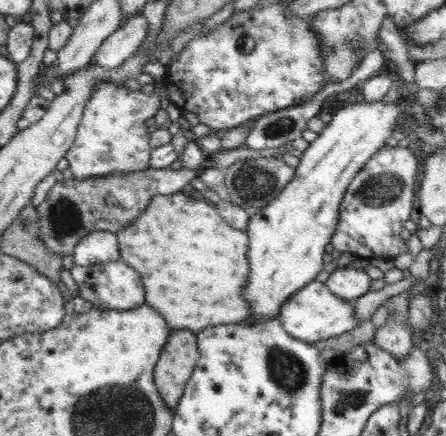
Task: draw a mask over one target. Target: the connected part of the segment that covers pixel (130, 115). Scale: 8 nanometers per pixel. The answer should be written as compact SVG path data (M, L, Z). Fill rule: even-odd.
M100 80L100 84L96 86L84 108L80 124L77 125L76 139L65 156L73 178L86 180L112 174L140 172L150 168L153 148L150 146L146 120L156 116L162 100L169 99L166 86L156 87L152 94L132 92L129 87L116 86L108 80Z

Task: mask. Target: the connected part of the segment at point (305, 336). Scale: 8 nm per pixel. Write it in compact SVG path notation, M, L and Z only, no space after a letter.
M316 280L308 282L304 288L295 292L281 306L278 318L290 336L310 344L319 340L336 338L360 325L360 322L354 318L352 302L342 300L339 296L332 294L323 282Z

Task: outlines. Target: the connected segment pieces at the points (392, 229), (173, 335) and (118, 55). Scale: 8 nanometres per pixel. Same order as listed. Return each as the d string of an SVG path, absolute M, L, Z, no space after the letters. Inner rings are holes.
M384 145L379 151L376 151L376 154L372 155L364 167L356 173L356 177L348 185L342 203L340 203L339 221L330 242L335 248L335 254L351 252L354 257L363 257L369 260L372 258L391 260L404 252L409 252L407 242L401 238L401 232L404 229L404 222L410 218L416 218L417 215L415 190L417 190L418 170L416 154L409 148Z
M188 329L172 330L162 347L154 368L154 383L160 397L174 410L184 394L185 384L192 376L194 366L200 358L196 332Z
M142 14L128 16L121 27L98 47L93 60L104 68L118 67L142 45L147 33L148 23Z

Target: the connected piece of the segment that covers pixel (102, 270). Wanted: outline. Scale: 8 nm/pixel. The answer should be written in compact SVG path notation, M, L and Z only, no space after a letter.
M120 259L92 266L76 266L74 264L70 272L78 285L79 294L77 296L88 300L94 307L128 310L145 304L144 296L146 294L144 294L144 286L142 286L138 274Z

